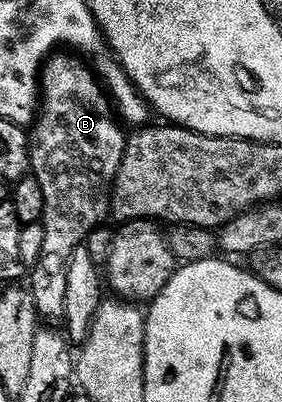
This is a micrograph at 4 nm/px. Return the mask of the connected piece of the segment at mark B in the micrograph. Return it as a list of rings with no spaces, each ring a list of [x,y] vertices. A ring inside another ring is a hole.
[[[52,53],[40,69],[37,81],[41,109],[29,130],[30,173],[37,180],[37,184],[41,184],[41,192],[45,195],[45,208],[41,219],[45,237],[41,244],[41,256],[37,256],[37,260],[29,268],[29,289],[35,301],[36,315],[40,319],[55,320],[62,319],[65,312],[67,259],[73,256],[78,246],[86,243],[87,233],[106,219],[103,217],[108,217],[111,208],[111,185],[115,182],[117,168],[121,164],[125,141],[125,130],[113,113],[112,99],[105,93],[104,87],[103,90],[99,87],[100,79],[93,73],[92,67],[83,66],[84,59],[74,53],[59,53]]]

